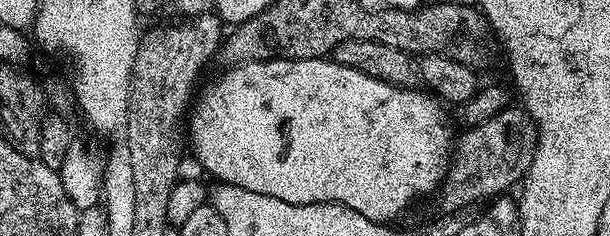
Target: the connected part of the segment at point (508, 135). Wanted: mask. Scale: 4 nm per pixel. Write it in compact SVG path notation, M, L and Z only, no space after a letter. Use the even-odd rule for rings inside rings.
M508 106L504 112L498 112L493 120L460 131L453 144L453 159L447 178L441 185L441 197L451 207L448 209L467 210L463 208L478 200L490 201L500 194L510 193L507 191L514 184L516 187L529 170L538 141L539 129L535 127L535 121L519 106Z

